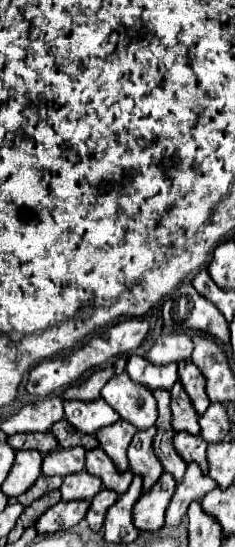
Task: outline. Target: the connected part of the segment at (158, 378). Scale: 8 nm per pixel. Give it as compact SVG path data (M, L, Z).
M132 354L126 364L126 374L136 384L144 384L146 388L154 390L170 390L178 382L178 368L176 364L166 366L154 366L144 356Z

